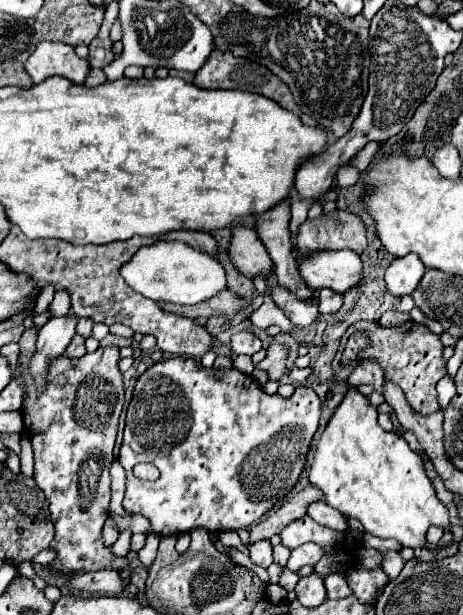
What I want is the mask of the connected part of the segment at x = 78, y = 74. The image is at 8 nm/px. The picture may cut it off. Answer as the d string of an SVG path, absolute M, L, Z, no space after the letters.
M44 41L28 57L26 71L34 83L42 83L48 77L60 75L70 79L72 83L82 85L90 73L90 63L86 59L76 57L74 47L70 45Z

